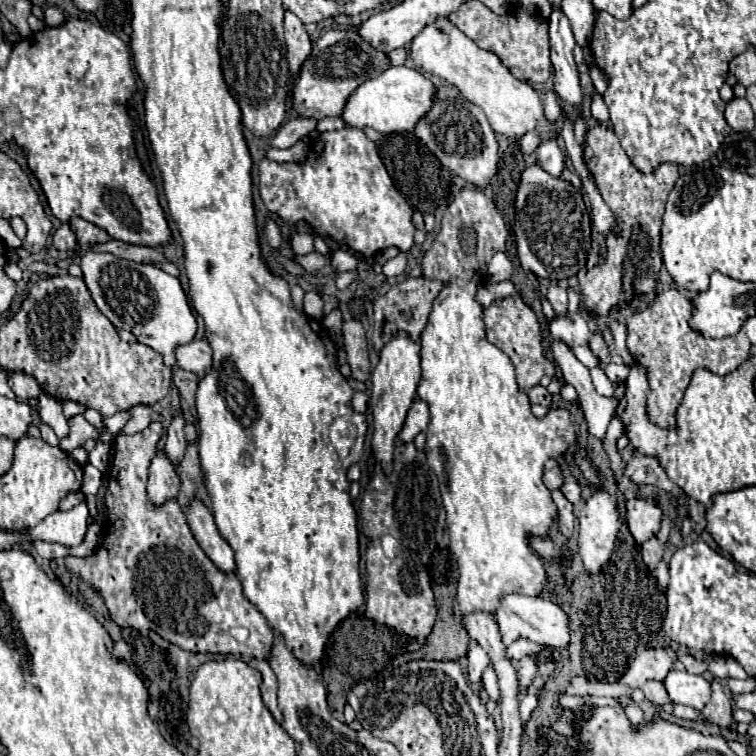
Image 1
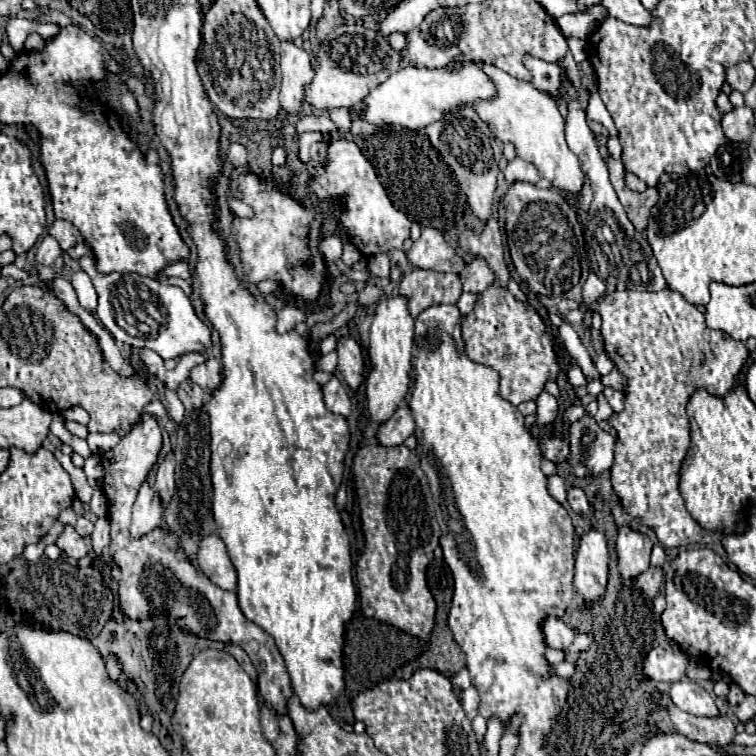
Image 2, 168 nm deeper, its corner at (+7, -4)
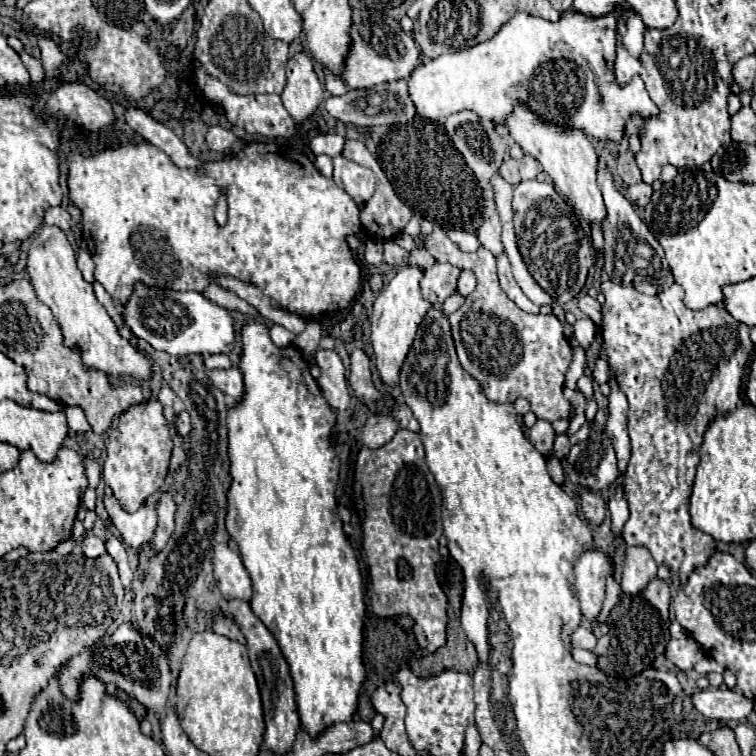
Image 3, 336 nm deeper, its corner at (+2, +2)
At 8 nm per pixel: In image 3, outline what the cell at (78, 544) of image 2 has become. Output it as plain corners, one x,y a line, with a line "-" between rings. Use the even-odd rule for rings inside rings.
86,536
84,538
84,554
88,558
98,558
102,554
106,554
106,548
104,548
104,542
96,536

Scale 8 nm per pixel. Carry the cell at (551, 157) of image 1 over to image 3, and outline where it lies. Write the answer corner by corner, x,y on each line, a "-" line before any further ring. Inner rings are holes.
524,156
520,160
506,160
500,168
500,176
508,182
508,184
518,184
522,180
530,180
536,178
538,174
538,162
532,156

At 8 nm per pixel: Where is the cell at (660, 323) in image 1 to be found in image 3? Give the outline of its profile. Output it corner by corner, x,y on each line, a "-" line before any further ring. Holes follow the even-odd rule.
612,280
602,282
602,294
606,296
606,302
602,304
602,338
604,338
604,350
608,356
608,364
610,370
616,378
616,382
620,384
620,388
624,390
624,394
628,396
628,434
630,434
630,446
632,446
632,458
626,470
626,478
624,478
624,498
628,500
630,506
630,518
624,524
622,530
622,538
626,544
634,544
634,546
646,546
652,554
652,558
656,560
656,564
666,564
670,570
674,570
674,576
684,582
692,568
698,568
700,564
704,564
704,560
708,560
708,552
712,552
712,548
716,548
716,542
710,534
698,530
696,526
692,526
690,514
688,514
688,498
692,494
692,484
694,484
694,474
696,474
696,466
698,466
698,450
702,444
702,436
710,424
710,420
718,414
730,412
736,408
738,400
740,400
740,384
742,384
742,374
744,374
744,366
752,354
752,340
748,336
748,326
740,324
738,320
734,320
732,316
728,316
728,312
722,306
708,306
702,310
690,310
684,304
684,290
678,284
672,284
668,290
658,292
656,296
646,296
634,288
624,288
620,284
614,284

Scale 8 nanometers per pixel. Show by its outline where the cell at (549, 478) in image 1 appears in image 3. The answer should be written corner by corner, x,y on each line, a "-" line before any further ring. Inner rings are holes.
536,420
536,424
530,428
530,442
534,444
534,448
546,456
546,458
552,458
554,456
554,450
552,450
552,444
554,444
554,438
556,438
556,432
552,428
552,424
548,420

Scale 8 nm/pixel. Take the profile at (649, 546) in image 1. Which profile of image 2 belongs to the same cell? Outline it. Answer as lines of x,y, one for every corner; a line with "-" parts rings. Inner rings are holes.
649,568
643,574
637,576
637,586
645,592
645,596
649,596
651,600
659,594
663,584
663,570
661,568

